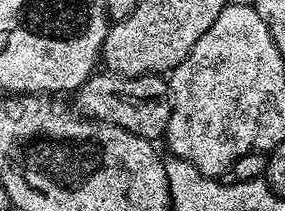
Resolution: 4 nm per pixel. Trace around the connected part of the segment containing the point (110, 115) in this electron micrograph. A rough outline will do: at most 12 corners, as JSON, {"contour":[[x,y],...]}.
{"contour":[[158,74],[91,76],[73,107],[145,140],[170,117]]}

